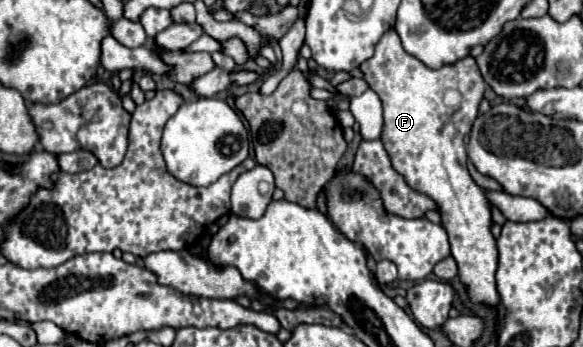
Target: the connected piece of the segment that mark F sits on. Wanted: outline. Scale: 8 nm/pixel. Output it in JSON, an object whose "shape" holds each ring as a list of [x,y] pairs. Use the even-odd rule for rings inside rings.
{"shape":[[[388,30],[378,42],[374,56],[360,64],[360,72],[382,100],[382,142],[392,166],[410,186],[414,186],[414,190],[422,190],[438,202],[452,256],[458,262],[458,274],[468,288],[470,300],[492,306],[498,304],[500,298],[494,278],[498,268],[498,248],[490,234],[490,208],[484,190],[468,174],[464,146],[464,136],[478,116],[478,106],[486,90],[476,60],[466,56],[440,70],[430,70],[402,48],[396,30]]]}

